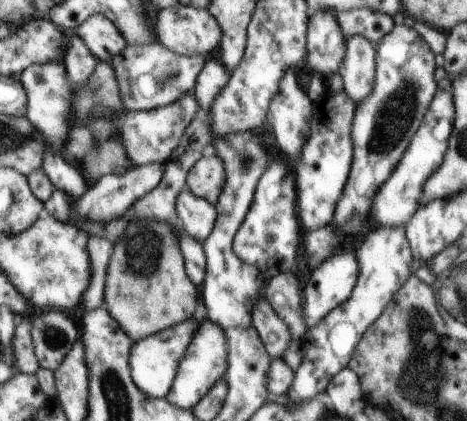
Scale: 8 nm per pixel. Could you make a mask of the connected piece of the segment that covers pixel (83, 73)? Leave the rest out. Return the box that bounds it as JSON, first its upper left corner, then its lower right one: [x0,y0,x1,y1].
[63,34,98,87]

